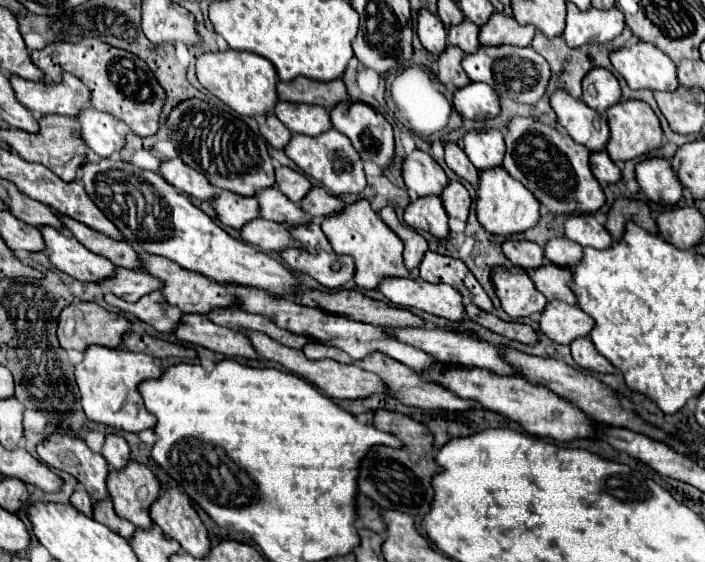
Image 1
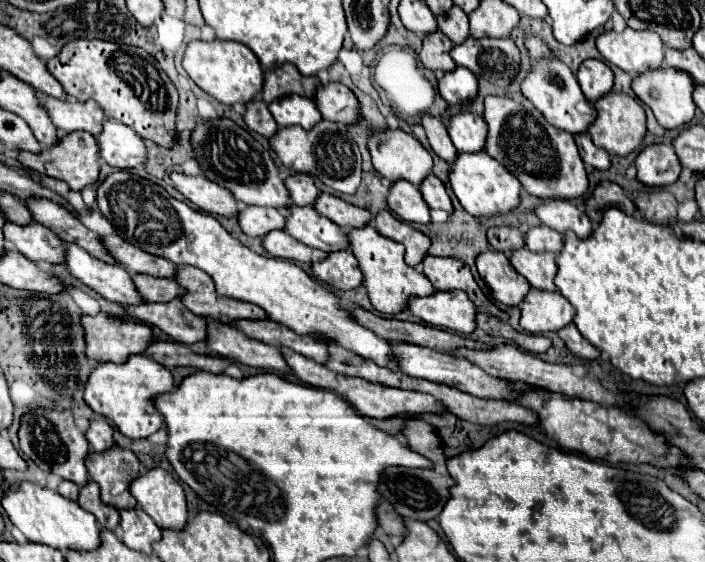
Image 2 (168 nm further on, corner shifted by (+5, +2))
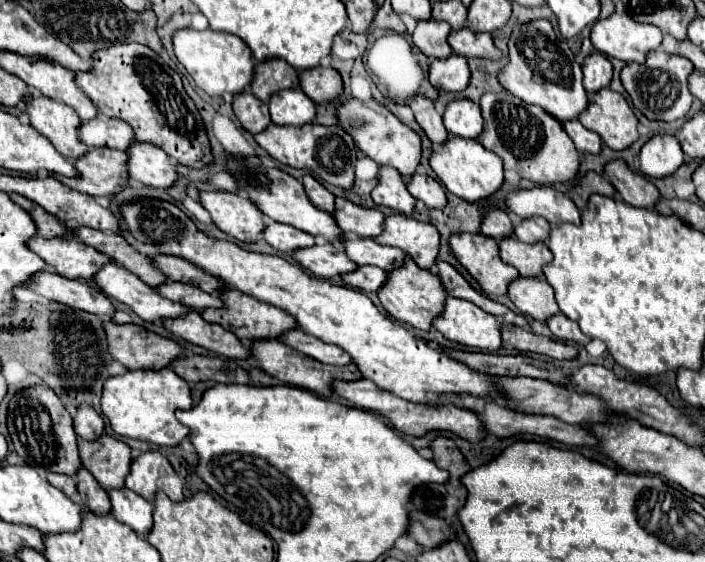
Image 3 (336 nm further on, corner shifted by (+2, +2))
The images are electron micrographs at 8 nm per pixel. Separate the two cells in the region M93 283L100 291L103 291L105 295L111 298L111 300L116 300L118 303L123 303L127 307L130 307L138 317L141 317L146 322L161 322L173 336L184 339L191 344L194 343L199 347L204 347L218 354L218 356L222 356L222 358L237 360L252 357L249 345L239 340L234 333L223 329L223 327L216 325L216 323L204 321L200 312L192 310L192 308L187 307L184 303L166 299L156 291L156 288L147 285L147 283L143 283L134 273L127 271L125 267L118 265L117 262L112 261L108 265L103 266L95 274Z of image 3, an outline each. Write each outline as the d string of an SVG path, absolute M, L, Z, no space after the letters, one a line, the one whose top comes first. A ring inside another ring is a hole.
M114 261L103 266L103 268L95 274L93 283L100 291L103 291L105 295L111 298L111 300L116 300L118 303L123 303L127 307L130 307L138 317L141 317L141 319L144 319L146 322L162 323L165 319L181 318L192 311L192 308L187 307L184 303L166 299L156 291L156 288L147 285L147 283L143 283L134 273L127 271L125 267L118 265L117 262Z
M192 310L181 318L165 319L162 325L173 336L204 347L222 358L237 360L252 357L249 345L216 323L204 321L197 310Z

